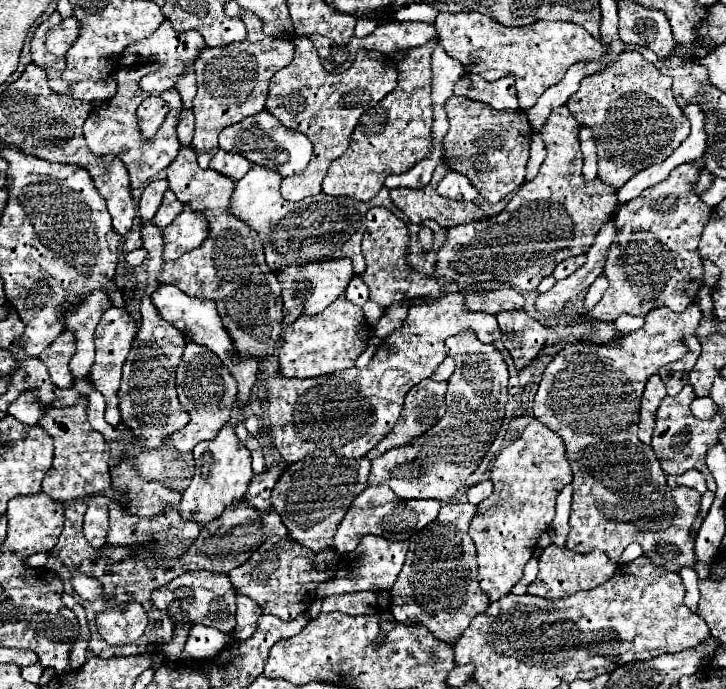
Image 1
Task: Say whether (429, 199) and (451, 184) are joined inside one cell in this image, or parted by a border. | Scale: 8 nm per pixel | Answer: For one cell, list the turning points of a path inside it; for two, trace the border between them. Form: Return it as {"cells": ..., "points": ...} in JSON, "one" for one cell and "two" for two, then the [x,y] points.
{"cells":"two","points":[[449,170],[449,172],[447,172],[447,175],[438,184],[438,194],[444,196],[445,198],[450,198],[451,200],[474,201]]}

